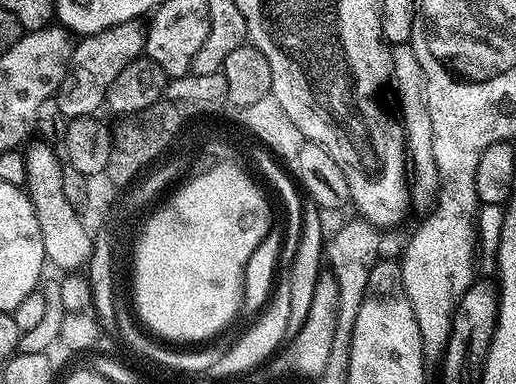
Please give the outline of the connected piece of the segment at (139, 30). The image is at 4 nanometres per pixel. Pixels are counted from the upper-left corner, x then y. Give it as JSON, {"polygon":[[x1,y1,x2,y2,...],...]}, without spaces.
{"polygon":[[136,19,123,21,123,25,105,29,103,33,84,36,74,46,69,70,65,73,65,80,61,82,61,90,55,96,59,109,69,119,100,112,111,81,115,81,115,77,119,77,119,73,123,73,123,69,127,69,131,61,142,58,144,50,145,27]]}

